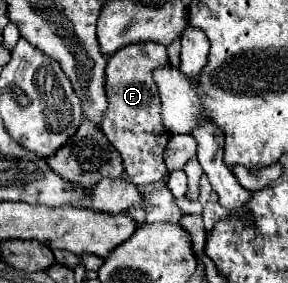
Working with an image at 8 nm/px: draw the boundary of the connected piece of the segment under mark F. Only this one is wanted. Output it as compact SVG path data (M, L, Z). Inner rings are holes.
M139 41L115 51L105 67L105 93L109 99L107 115L103 115L101 129L111 145L121 153L125 173L133 185L149 185L161 181L169 171L163 163L163 149L169 135L159 117L159 93L151 71L167 63L165 47L151 41Z

